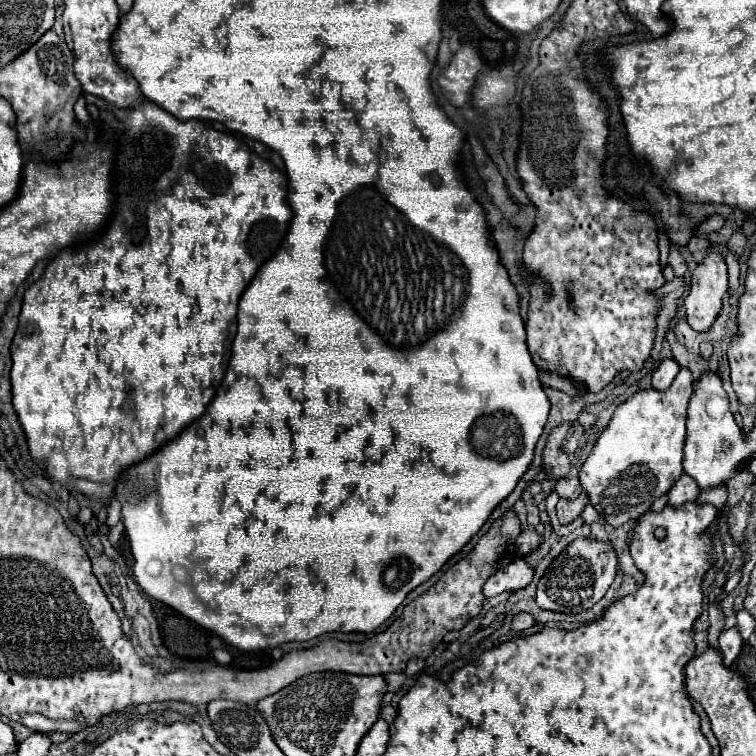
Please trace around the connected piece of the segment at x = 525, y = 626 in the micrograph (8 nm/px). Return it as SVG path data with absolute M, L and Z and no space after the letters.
M517 614L515 618L513 618L513 628L515 630L529 630L529 628L533 628L535 626L535 620L533 620L533 616L531 614Z

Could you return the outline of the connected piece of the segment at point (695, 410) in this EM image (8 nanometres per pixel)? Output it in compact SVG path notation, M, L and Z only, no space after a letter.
M703 374L687 410L687 440L683 458L685 474L697 482L701 492L717 488L741 472L743 464L749 460L749 452L751 450L745 446L743 432L729 410L727 392L721 386L721 378L717 374Z

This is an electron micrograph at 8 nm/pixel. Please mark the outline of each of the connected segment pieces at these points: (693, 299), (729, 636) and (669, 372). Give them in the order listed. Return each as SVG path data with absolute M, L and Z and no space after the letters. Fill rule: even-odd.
M711 252L691 274L691 290L685 298L685 318L693 330L707 332L711 328L727 290L725 260L717 252Z
M731 628L719 634L719 652L723 656L725 666L729 666L737 658L737 654L741 652L741 646L743 646L743 638L737 628Z
M663 360L653 372L653 388L655 390L669 388L677 372L679 372L679 364L675 360Z

